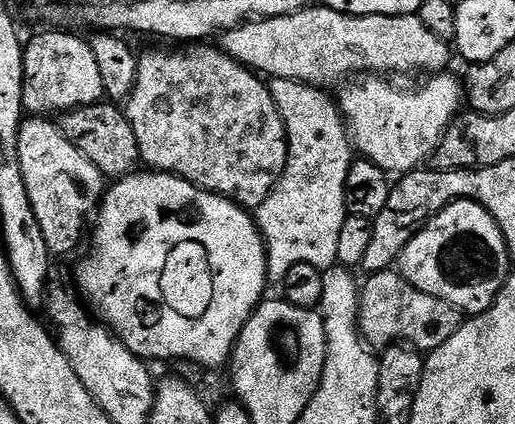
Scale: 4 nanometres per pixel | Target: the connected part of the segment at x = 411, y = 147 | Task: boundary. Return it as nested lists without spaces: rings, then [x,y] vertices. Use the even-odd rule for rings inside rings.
[[[368,73],[345,82],[338,108],[355,150],[369,163],[389,173],[407,173],[423,168],[444,140],[448,126],[461,114],[462,83],[449,73],[440,73],[417,91],[391,87],[391,82]]]

